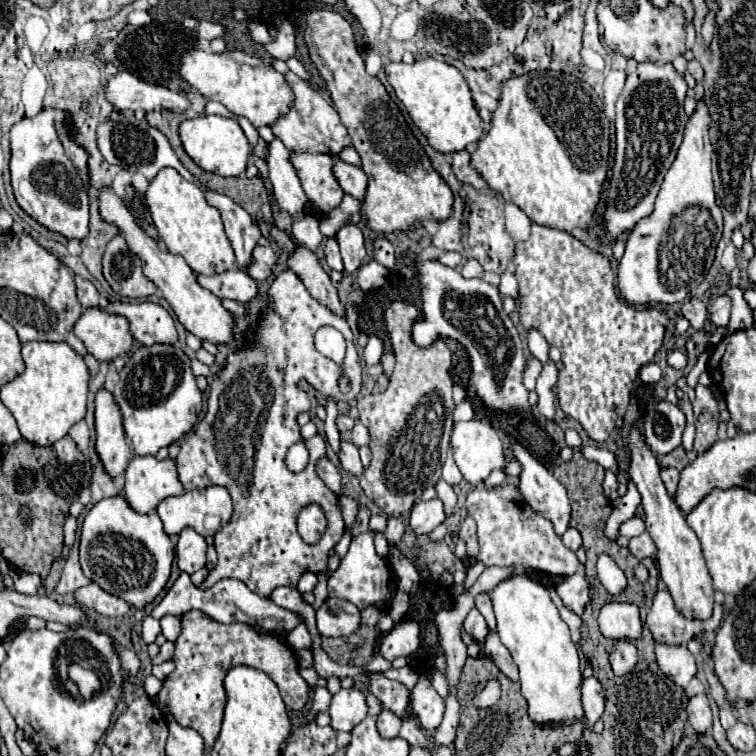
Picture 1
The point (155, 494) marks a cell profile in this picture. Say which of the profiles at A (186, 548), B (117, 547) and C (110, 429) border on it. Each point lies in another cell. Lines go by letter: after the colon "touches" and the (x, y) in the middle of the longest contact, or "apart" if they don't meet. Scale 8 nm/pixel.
A: apart
B: touches (135, 510)
C: touches (128, 464)

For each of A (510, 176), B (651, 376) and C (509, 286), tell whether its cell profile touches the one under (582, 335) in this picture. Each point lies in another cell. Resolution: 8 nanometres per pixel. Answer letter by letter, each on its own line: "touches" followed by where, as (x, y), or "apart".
A: touches (551, 227)
B: touches (643, 365)
C: touches (518, 285)

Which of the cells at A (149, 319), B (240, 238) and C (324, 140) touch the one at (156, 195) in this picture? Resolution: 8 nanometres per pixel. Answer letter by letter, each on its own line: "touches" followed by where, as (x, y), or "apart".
A: apart
B: touches (222, 223)
C: apart

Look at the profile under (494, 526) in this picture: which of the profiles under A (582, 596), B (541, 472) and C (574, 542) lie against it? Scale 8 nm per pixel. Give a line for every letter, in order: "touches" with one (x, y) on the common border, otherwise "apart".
A: touches (572, 574)
B: touches (535, 510)
C: touches (565, 545)

